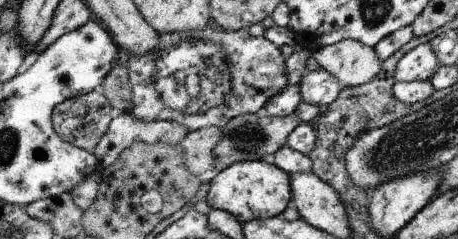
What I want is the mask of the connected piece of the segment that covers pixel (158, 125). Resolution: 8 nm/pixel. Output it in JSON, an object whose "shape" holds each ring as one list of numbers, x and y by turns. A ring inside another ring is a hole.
{"shape":[[129,111,122,113,110,121,106,134,100,139,100,142,93,148,99,167,107,167,116,162,116,159,127,148,134,143,168,143,175,145,190,132,182,123,173,120,151,120,145,121,131,115]]}

